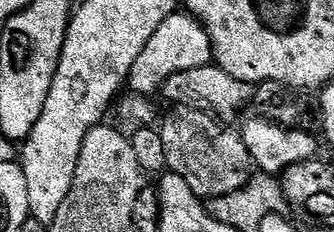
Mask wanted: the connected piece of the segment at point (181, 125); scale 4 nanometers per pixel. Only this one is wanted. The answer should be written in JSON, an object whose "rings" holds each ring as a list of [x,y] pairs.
{"rings":[[[185,106],[169,109],[168,119],[159,127],[166,146],[167,169],[182,176],[197,198],[207,200],[243,190],[254,174],[254,163],[243,137],[231,130],[231,125],[201,110]]]}

